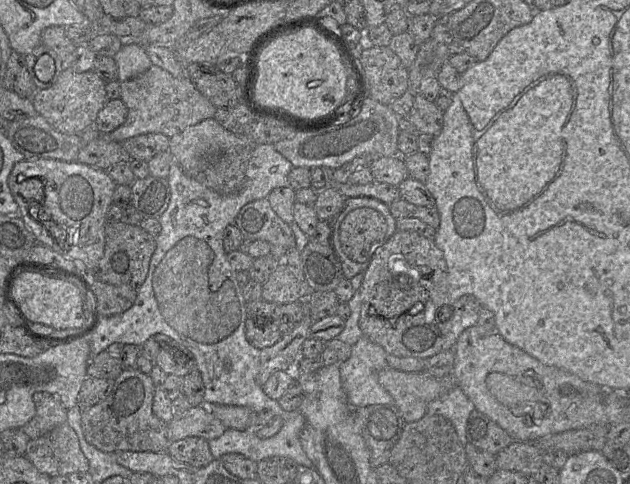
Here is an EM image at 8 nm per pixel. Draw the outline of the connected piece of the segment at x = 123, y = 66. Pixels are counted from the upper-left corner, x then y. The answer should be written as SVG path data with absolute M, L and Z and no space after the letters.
M123 42L113 59L117 66L117 80L119 82L136 77L152 66L144 46L135 42Z

